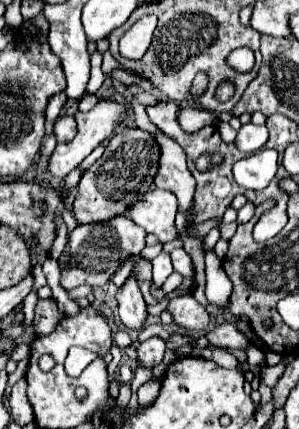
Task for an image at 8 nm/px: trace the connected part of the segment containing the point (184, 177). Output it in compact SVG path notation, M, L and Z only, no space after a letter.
M167 135L157 137L161 145L159 171L155 175L155 187L169 189L179 199L179 211L189 219L189 205L193 205L195 181L185 163L185 151Z

